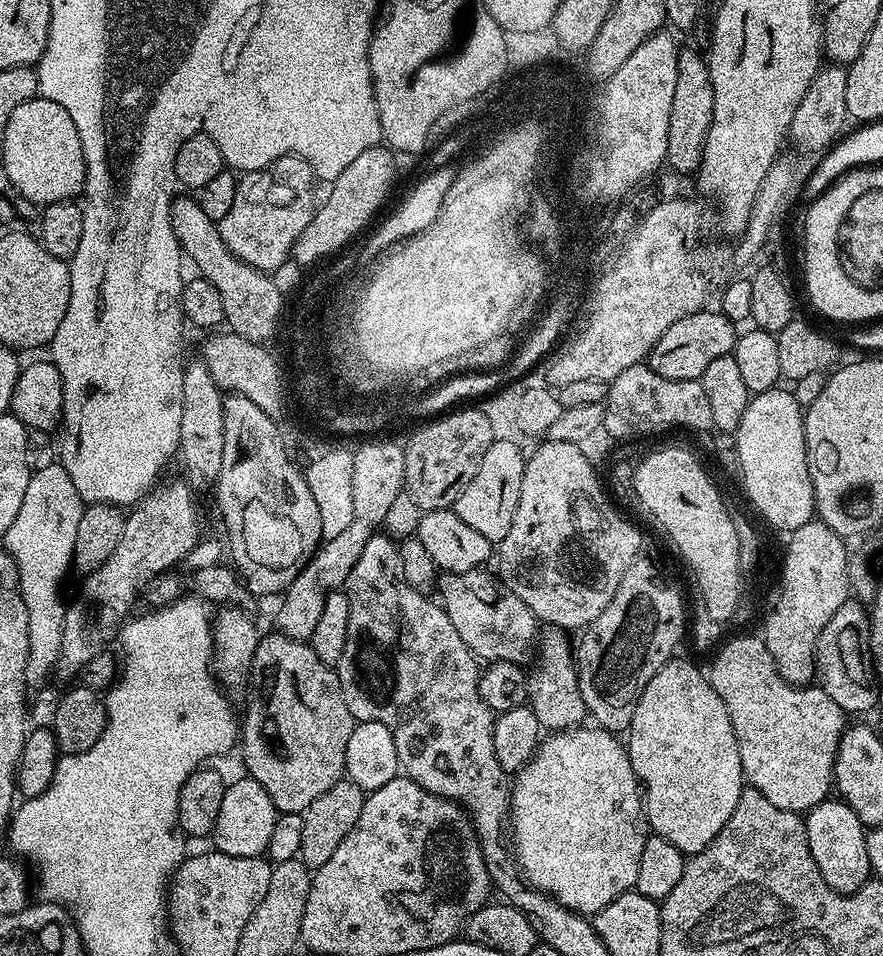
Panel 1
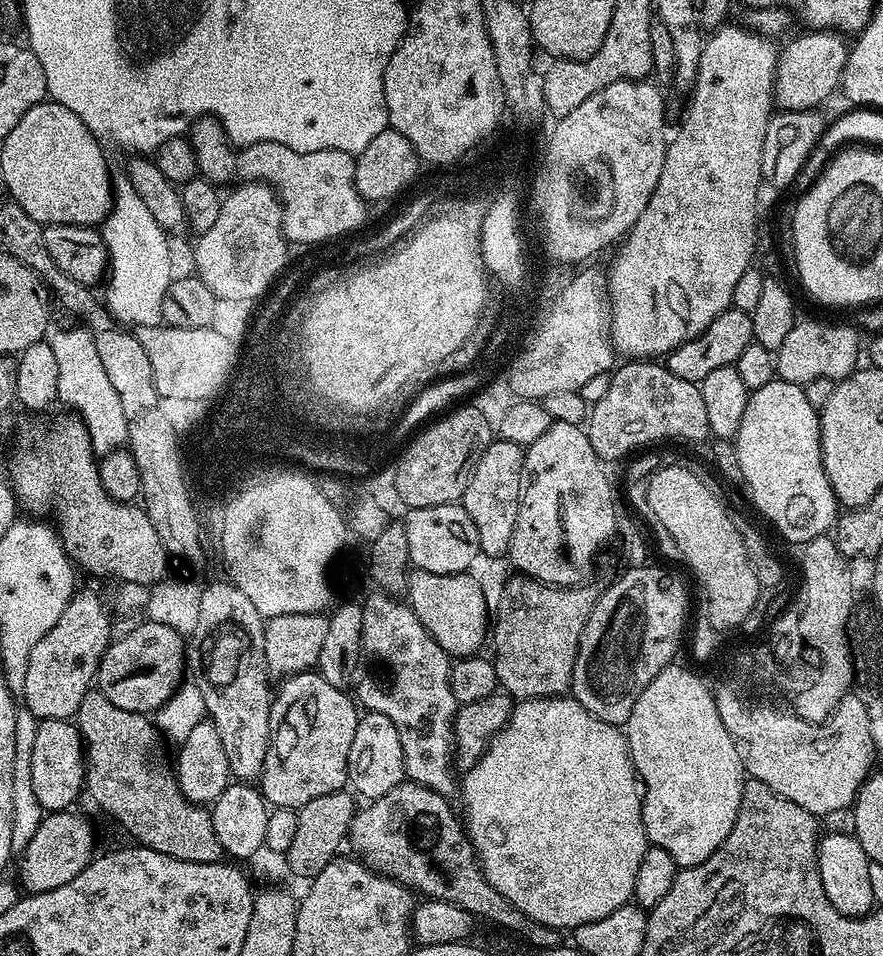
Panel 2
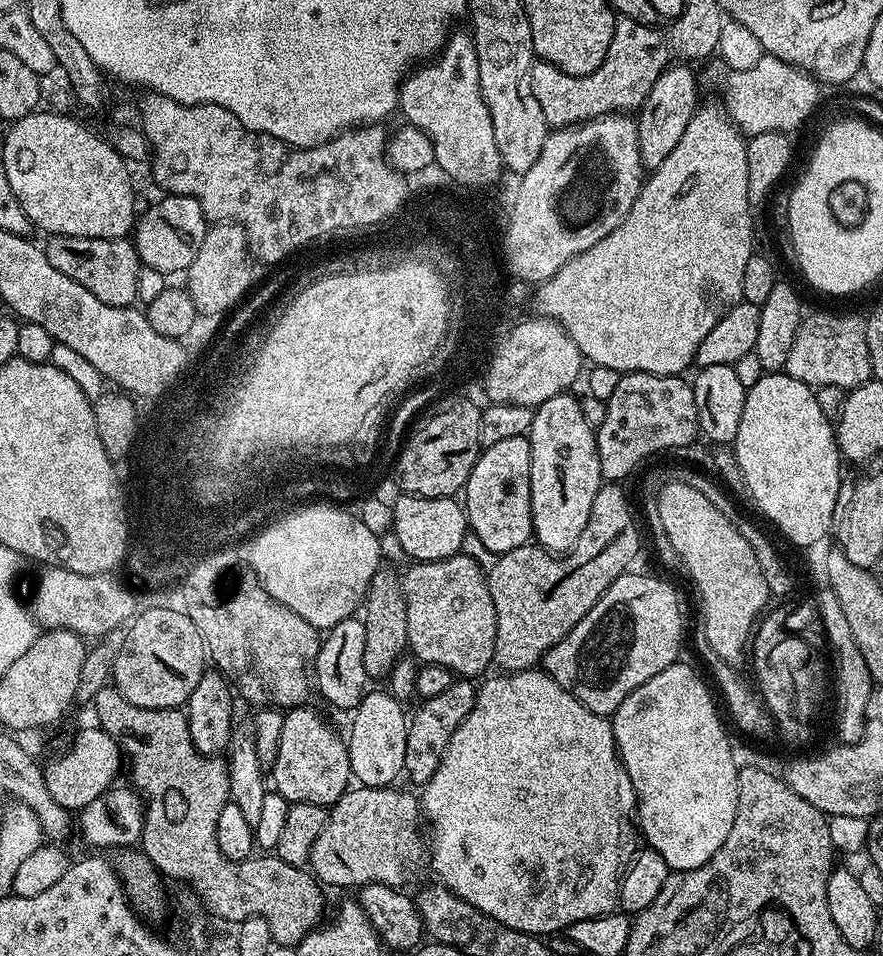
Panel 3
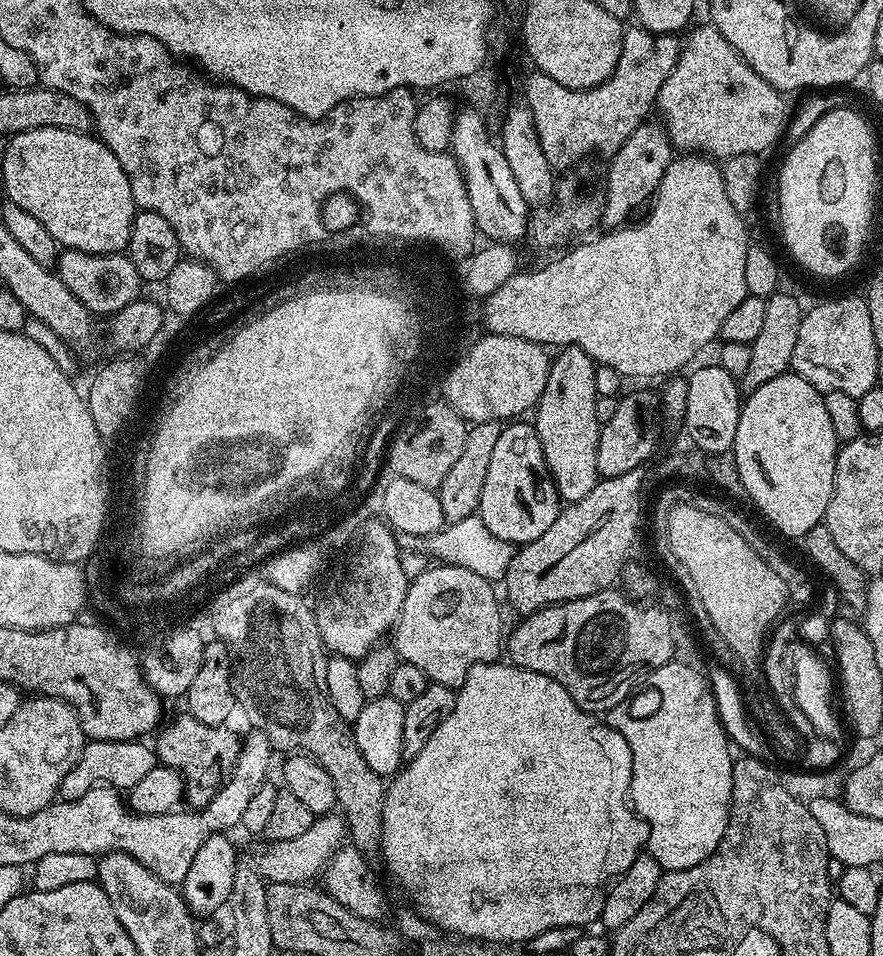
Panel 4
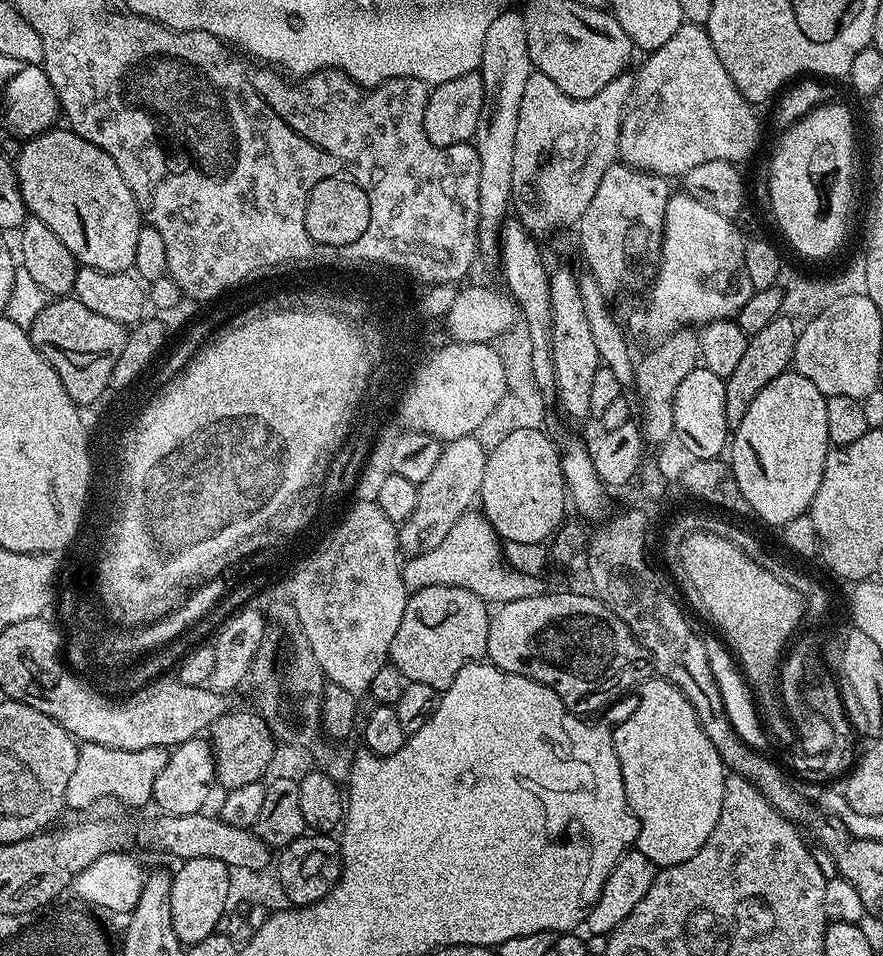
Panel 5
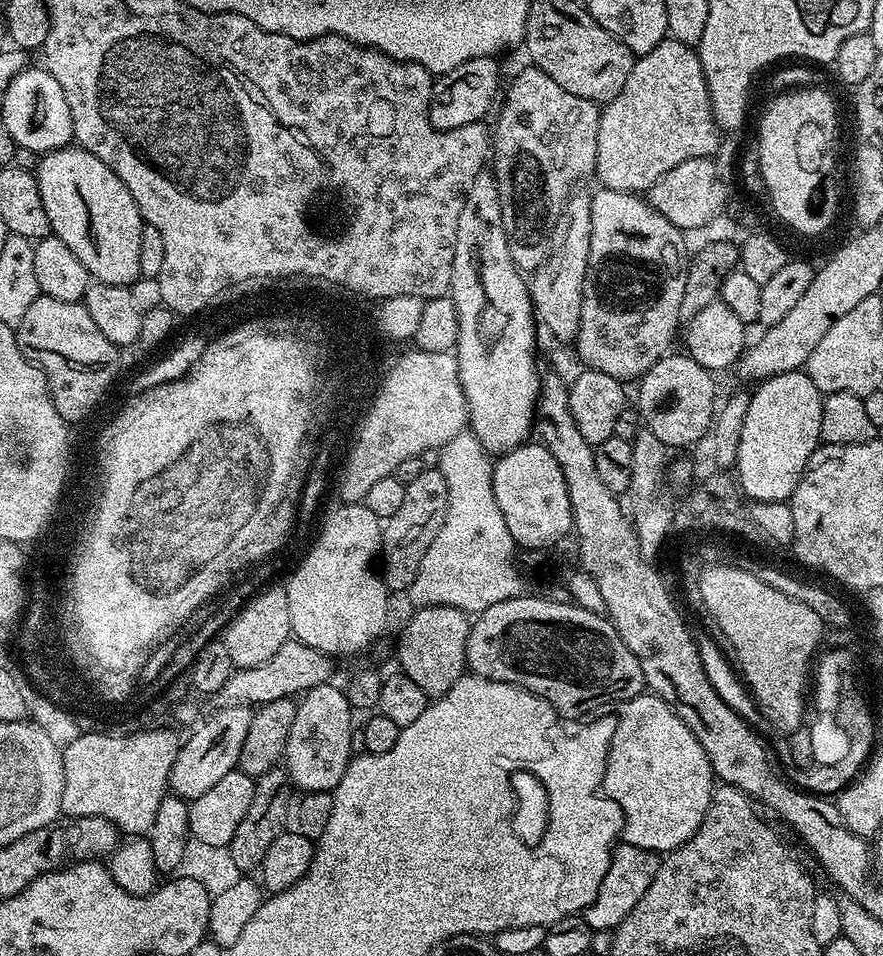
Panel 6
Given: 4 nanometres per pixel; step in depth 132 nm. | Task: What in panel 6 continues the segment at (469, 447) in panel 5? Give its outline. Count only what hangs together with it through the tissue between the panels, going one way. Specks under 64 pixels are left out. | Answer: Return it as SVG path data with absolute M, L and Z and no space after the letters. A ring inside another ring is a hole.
M425 467L418 478L404 485L404 489L406 498L402 506L382 524L382 577L393 593L403 593L414 582L418 566L422 566L422 558L426 558L426 550L430 550L430 542L434 542L438 530L442 530L448 505L446 478L442 478L435 467Z

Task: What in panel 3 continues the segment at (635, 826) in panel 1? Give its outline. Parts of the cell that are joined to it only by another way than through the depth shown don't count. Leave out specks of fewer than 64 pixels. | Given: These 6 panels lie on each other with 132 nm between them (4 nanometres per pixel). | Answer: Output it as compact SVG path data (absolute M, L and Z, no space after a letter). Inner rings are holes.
M543 670L509 672L499 675L500 676L489 675L487 677L489 680L486 681L484 685L482 683L479 685L476 694L476 704L470 710L468 717L460 723L458 730L454 730L454 734L450 738L450 742L444 751L444 756L440 759L438 770L434 770L430 782L423 785L422 792L424 792L424 796L422 795L422 816L426 821L427 827L428 824L432 827L432 840L430 836L430 868L436 871L436 876L440 879L437 881L439 881L443 887L447 888L451 895L462 898L468 902L470 906L482 910L482 914L490 914L490 918L498 918L498 922L502 922L502 926L510 926L510 930L522 930L531 936L547 938L553 934L563 933L574 922L582 922L586 918L594 918L595 916L606 916L617 907L620 899L620 878L622 869L634 852L634 847L632 848L632 828L634 832L636 792L632 788L630 778L626 774L624 763L620 760L620 752L616 749L616 739L612 733L612 725L605 717L594 714L586 706L582 706L582 702L578 702L578 698L574 698L571 692L568 692L562 686L558 686L558 682L554 682L554 678L550 678L547 672Z

